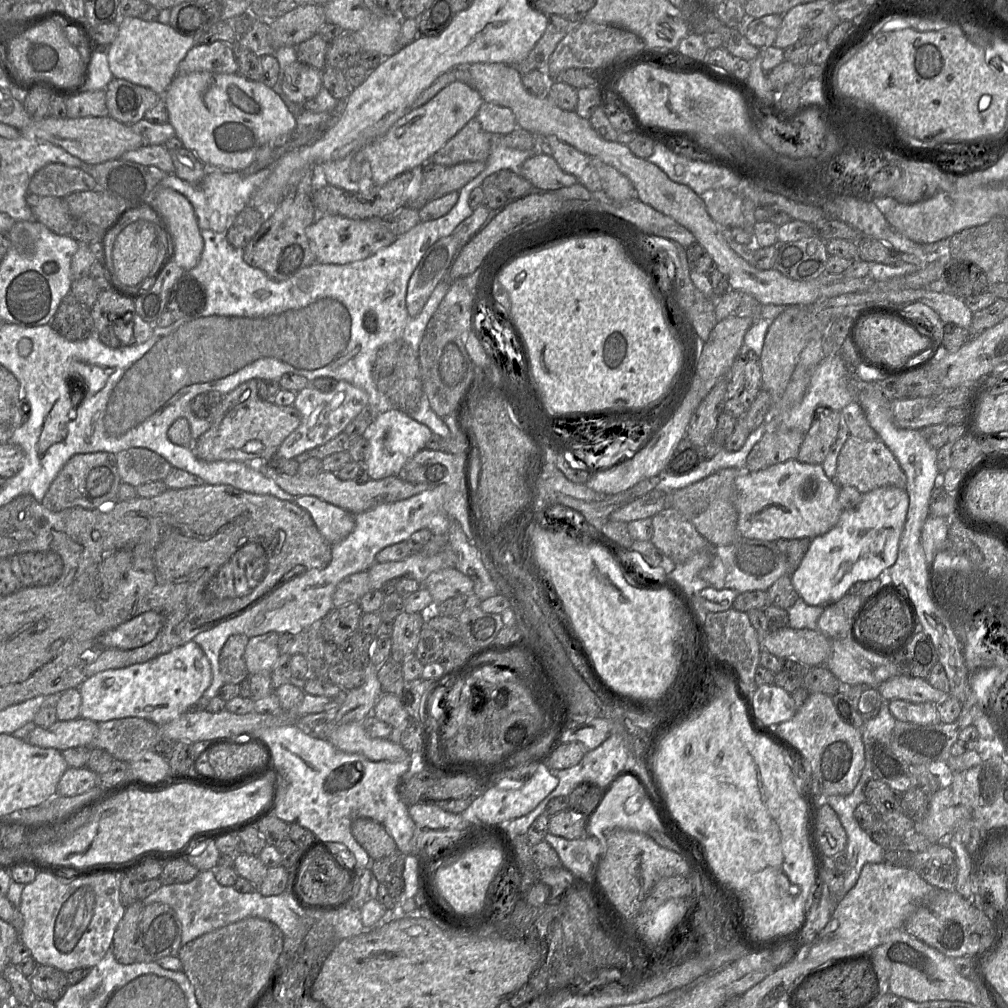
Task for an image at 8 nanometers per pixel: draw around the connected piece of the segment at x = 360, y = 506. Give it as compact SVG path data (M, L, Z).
M251 460L248 464L264 476L272 479L279 487L294 497L311 495L328 503L341 507L353 515L360 514L380 504L392 503L410 498L429 487L425 484L411 483L401 479L398 475L389 476L379 480L369 479L359 484L355 480L340 480L335 473L321 471L314 476L287 475L277 471L268 460Z

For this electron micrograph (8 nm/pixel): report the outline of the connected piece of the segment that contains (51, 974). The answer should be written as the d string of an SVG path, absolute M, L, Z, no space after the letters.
M38 965L29 978L32 997L56 1002L68 988L67 973L47 965Z

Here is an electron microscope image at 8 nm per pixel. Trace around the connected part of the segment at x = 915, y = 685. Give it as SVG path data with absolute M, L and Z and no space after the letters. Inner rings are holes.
M904 674L881 683L877 686L877 691L885 701L900 699L912 703L934 702L938 704L950 696L950 693L932 687L924 678Z

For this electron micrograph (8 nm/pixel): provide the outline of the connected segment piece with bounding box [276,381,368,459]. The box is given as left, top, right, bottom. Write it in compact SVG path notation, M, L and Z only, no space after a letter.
M338 381L330 392L322 392L308 385L296 393L293 406L301 414L300 425L290 433L277 450L277 456L284 459L295 459L303 452L323 445L344 431L346 426L368 405L368 394L361 388L346 382Z

